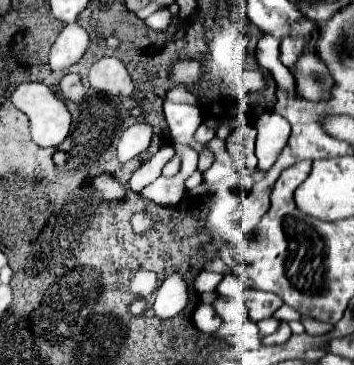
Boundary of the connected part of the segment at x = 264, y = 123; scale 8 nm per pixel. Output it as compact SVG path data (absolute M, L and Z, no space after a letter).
M266 111L254 127L258 129L258 139L256 139L256 157L258 157L258 167L262 171L268 171L272 167L272 161L280 155L280 149L288 143L290 137L290 125L284 121L274 111Z

